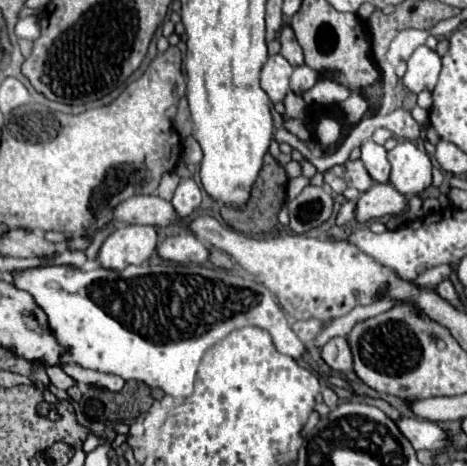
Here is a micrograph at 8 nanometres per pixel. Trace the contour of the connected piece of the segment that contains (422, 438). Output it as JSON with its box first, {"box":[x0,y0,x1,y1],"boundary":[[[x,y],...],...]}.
{"box":[396,418,448,450],"boundary":[[[400,418],[396,420],[396,426],[416,450],[440,450],[442,446],[448,446],[446,432],[440,430],[434,422],[422,418]]]}

